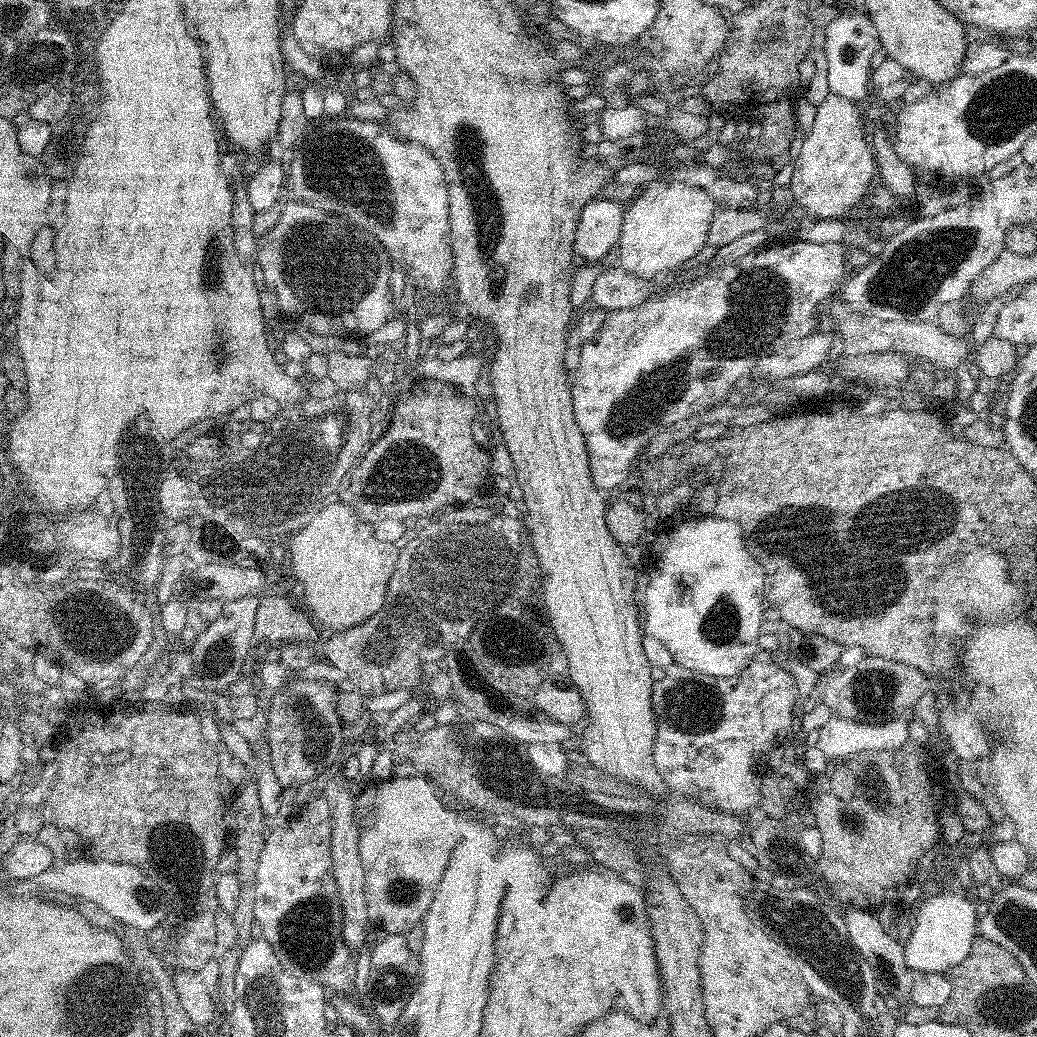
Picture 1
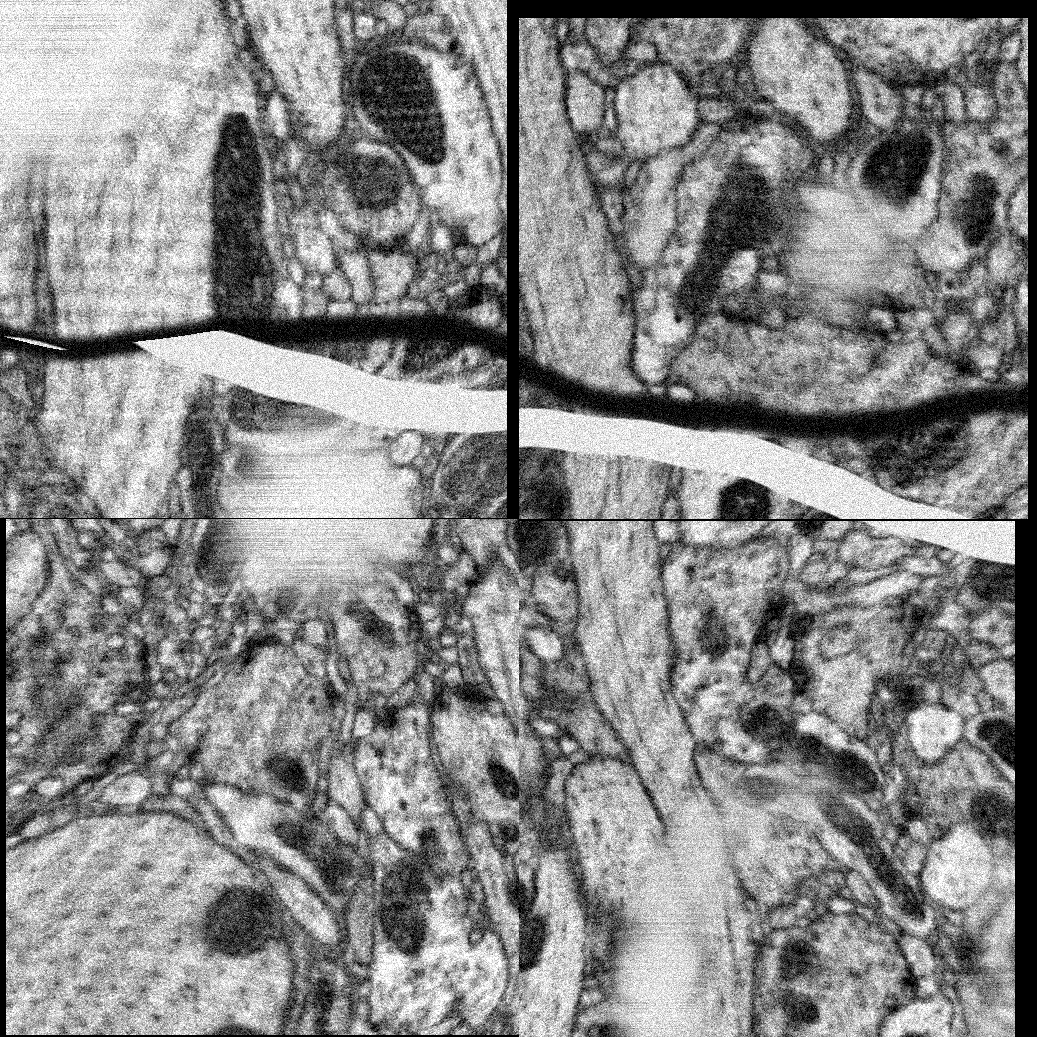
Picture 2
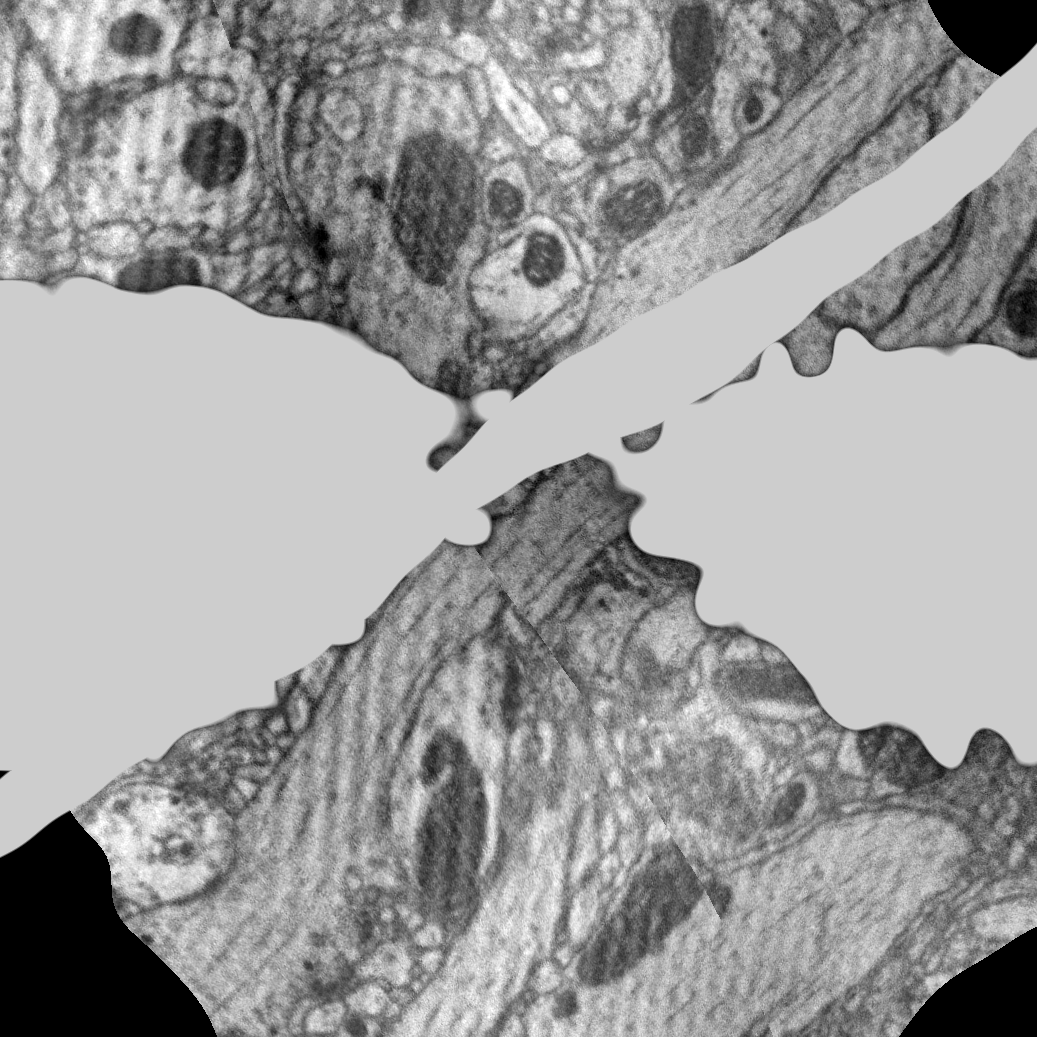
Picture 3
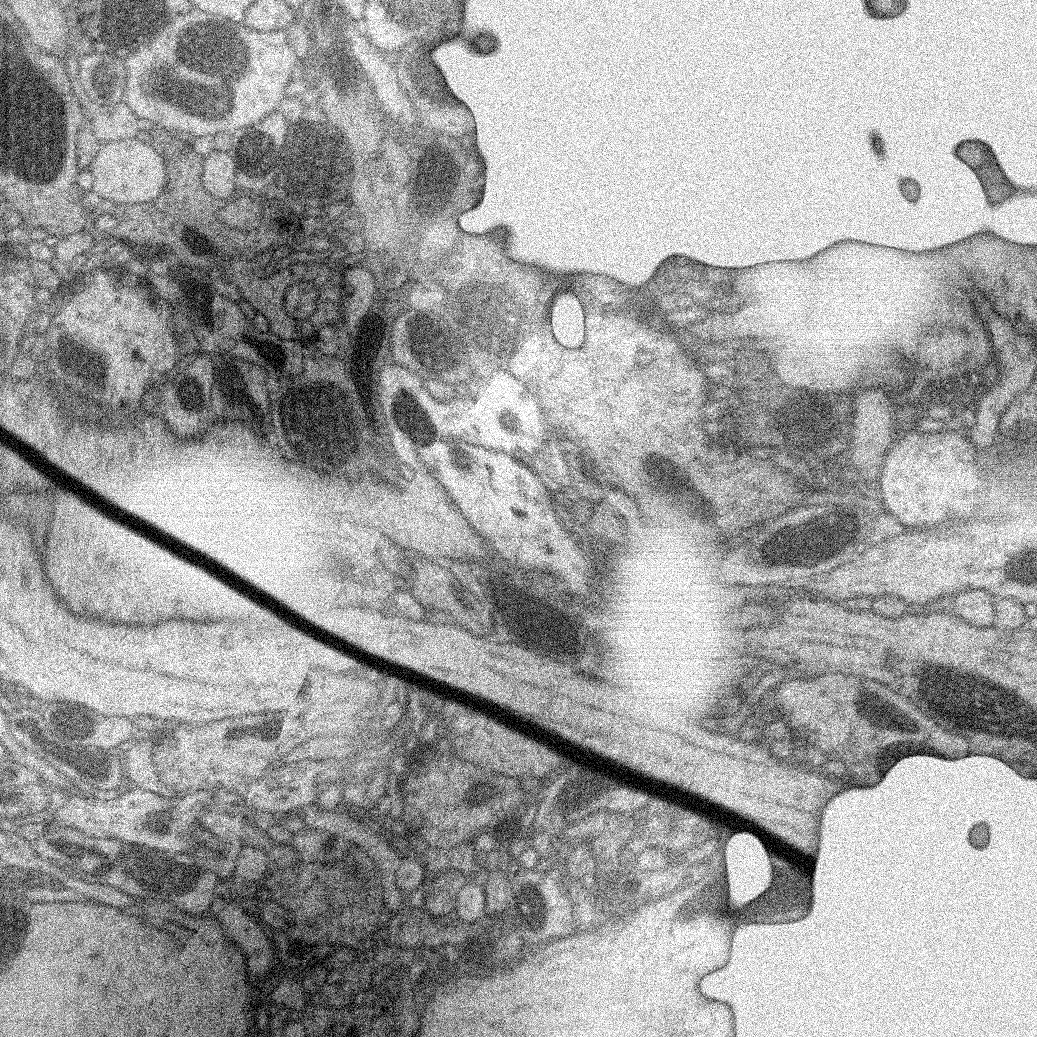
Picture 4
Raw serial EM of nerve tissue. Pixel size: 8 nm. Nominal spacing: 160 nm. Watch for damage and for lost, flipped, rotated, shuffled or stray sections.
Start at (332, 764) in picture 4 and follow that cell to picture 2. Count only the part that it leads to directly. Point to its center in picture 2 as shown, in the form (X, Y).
(399, 775)

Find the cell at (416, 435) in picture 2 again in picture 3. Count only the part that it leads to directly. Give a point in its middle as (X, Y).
(744, 647)

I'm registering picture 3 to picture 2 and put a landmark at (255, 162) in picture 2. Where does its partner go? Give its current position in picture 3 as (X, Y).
(578, 961)

